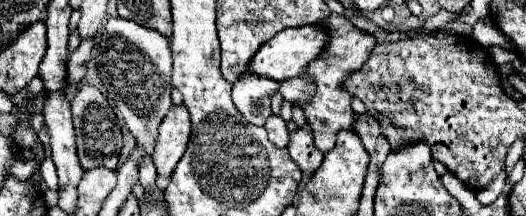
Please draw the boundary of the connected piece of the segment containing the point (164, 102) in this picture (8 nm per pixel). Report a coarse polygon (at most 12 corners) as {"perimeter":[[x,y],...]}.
{"perimeter":[[122,17],[98,39],[100,79],[142,147],[140,183],[172,105],[172,51]]}

